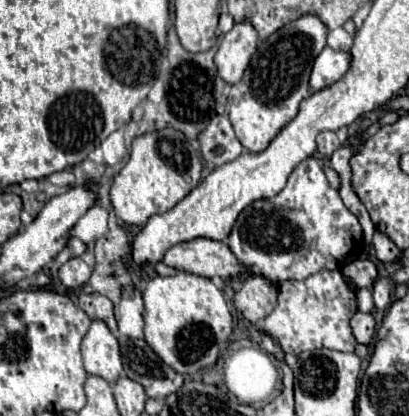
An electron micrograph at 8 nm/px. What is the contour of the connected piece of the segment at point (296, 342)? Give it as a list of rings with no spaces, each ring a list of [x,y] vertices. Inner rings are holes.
[[[320,270],[306,280],[288,280],[280,284],[278,304],[274,312],[264,318],[262,330],[276,336],[282,350],[288,354],[302,354],[318,348],[352,352],[357,342],[348,324],[352,318],[350,304],[356,304],[356,290],[344,280],[342,272]]]

